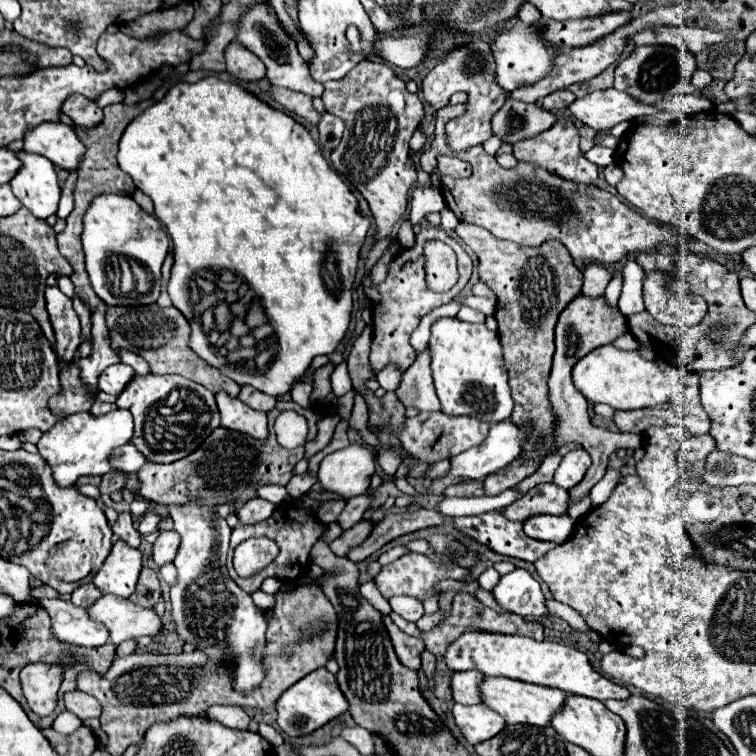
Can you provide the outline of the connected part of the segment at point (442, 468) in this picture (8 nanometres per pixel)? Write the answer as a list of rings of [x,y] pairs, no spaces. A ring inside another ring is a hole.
[[[443,460],[438,463],[434,463],[430,465],[430,469],[426,472],[425,478],[435,479],[437,477],[444,476],[450,469],[450,461]]]

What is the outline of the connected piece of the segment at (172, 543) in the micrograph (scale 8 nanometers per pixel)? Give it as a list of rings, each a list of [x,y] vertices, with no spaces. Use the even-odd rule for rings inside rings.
[[[166,529],[158,531],[158,539],[156,539],[154,549],[152,549],[156,565],[162,567],[164,563],[172,561],[176,557],[178,547],[180,547],[180,537],[176,535],[176,531],[166,531]]]

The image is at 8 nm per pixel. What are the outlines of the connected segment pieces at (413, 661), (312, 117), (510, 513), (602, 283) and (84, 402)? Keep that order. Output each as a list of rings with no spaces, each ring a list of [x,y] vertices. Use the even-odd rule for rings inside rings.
[[[382,615],[382,621],[388,627],[388,633],[390,633],[398,659],[410,669],[420,669],[420,655],[424,651],[424,643],[418,637],[410,637],[410,635],[402,633],[388,615]]]
[[[272,87],[272,95],[278,103],[282,103],[288,111],[292,113],[298,113],[302,117],[306,117],[310,123],[318,123],[320,115],[314,111],[312,107],[312,101],[308,95],[304,93],[298,93],[298,91],[290,91],[290,89],[284,89],[284,87]]]
[[[554,483],[536,485],[526,495],[518,497],[512,505],[500,509],[500,513],[510,521],[526,521],[528,517],[542,513],[564,515],[566,511],[568,511],[568,491]]]
[[[588,265],[586,271],[588,273],[588,283],[582,287],[582,295],[584,297],[602,297],[608,281],[610,281],[610,271],[604,265]]]
[[[78,359],[60,363],[60,385],[60,397],[52,397],[52,409],[56,409],[56,413],[64,413],[66,417],[78,411],[90,411],[96,397],[94,391],[80,379]]]

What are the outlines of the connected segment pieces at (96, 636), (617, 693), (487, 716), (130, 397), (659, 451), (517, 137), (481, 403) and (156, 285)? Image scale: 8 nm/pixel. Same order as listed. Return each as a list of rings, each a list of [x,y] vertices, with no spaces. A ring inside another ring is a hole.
[[[40,599],[40,605],[52,617],[52,633],[66,643],[82,647],[98,647],[110,639],[104,625],[90,621],[84,609],[74,607],[70,601],[62,599]]]
[[[464,631],[454,643],[448,645],[444,661],[452,671],[476,669],[482,675],[492,677],[512,677],[520,681],[530,681],[536,685],[558,687],[572,695],[584,695],[598,701],[608,699],[628,699],[630,693],[626,687],[620,687],[592,669],[588,657],[574,647],[554,643],[554,641],[536,641],[524,635],[502,635],[488,631]]]
[[[454,703],[452,715],[454,715],[454,721],[460,727],[464,739],[470,745],[476,745],[476,743],[482,743],[482,741],[494,737],[506,725],[498,713],[492,713],[492,709],[484,709],[484,705],[466,707],[466,705]]]
[[[134,375],[126,389],[118,395],[116,407],[132,411],[136,425],[132,443],[152,463],[172,463],[180,457],[186,457],[200,447],[212,429],[220,425],[214,393],[178,375]]]
[[[684,425],[650,427],[642,435],[646,455],[636,465],[636,469],[650,493],[666,493],[682,479],[682,471],[678,467],[678,451],[688,437],[690,433],[684,429]]]
[[[508,99],[500,107],[500,111],[494,115],[492,131],[504,143],[516,145],[518,141],[544,133],[554,123],[556,123],[554,113],[550,113],[538,105],[526,105],[526,109],[524,109],[522,101]],[[502,127],[504,127],[504,135],[502,135]]]
[[[442,317],[432,323],[428,351],[432,357],[432,377],[442,413],[472,415],[486,423],[510,419],[512,397],[508,387],[508,369],[502,357],[498,335],[488,331],[486,323],[466,323],[456,317]]]
[[[96,195],[82,219],[82,245],[86,253],[86,271],[96,295],[106,305],[148,305],[160,295],[160,267],[168,255],[170,239],[162,223],[148,215],[128,195]]]

